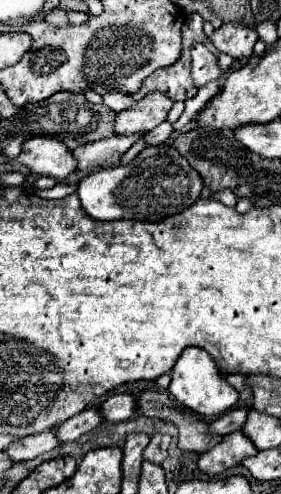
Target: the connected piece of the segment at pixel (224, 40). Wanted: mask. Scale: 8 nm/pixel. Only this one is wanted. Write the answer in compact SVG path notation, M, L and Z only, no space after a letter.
M229 23L229 25L223 25L221 29L217 29L215 33L211 33L209 39L217 51L227 53L233 59L245 59L245 57L253 55L253 45L259 37L253 27Z

